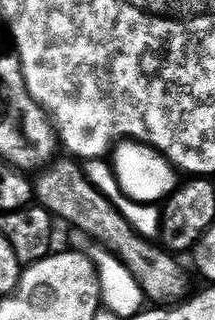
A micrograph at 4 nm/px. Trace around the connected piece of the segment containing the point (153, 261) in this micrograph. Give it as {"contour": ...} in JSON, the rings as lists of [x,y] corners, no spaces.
{"contour":[[[51,161],[43,169],[47,170],[39,176],[38,182],[36,178],[33,183],[37,205],[63,218],[67,227],[82,229],[92,238],[103,242],[116,257],[122,259],[124,265],[138,278],[145,295],[149,299],[155,298],[155,303],[174,304],[185,299],[191,293],[190,278],[185,268],[173,258],[175,255],[169,249],[161,250],[151,239],[142,237],[121,211],[94,187],[85,169],[77,161],[58,161]]]}

